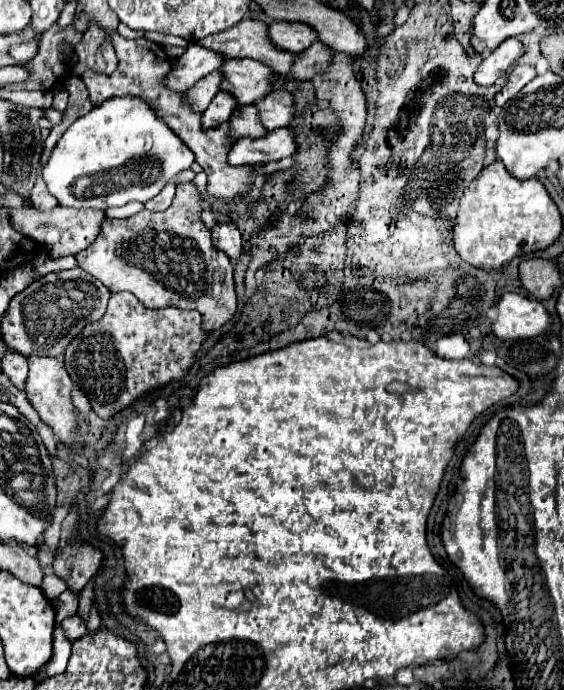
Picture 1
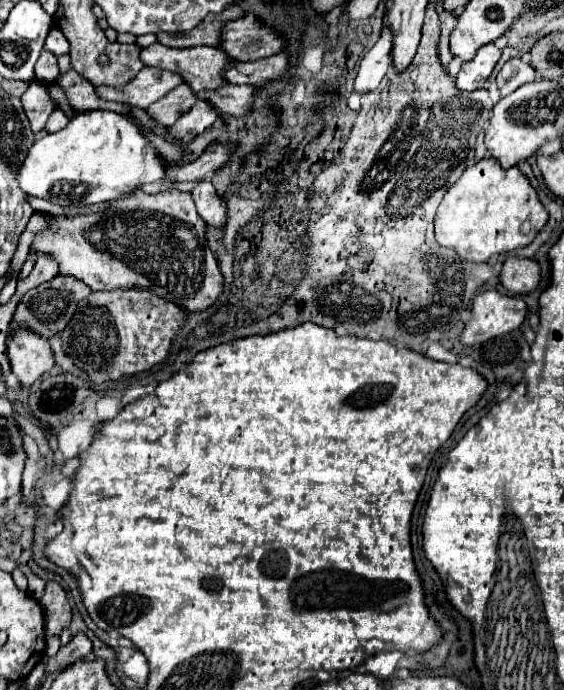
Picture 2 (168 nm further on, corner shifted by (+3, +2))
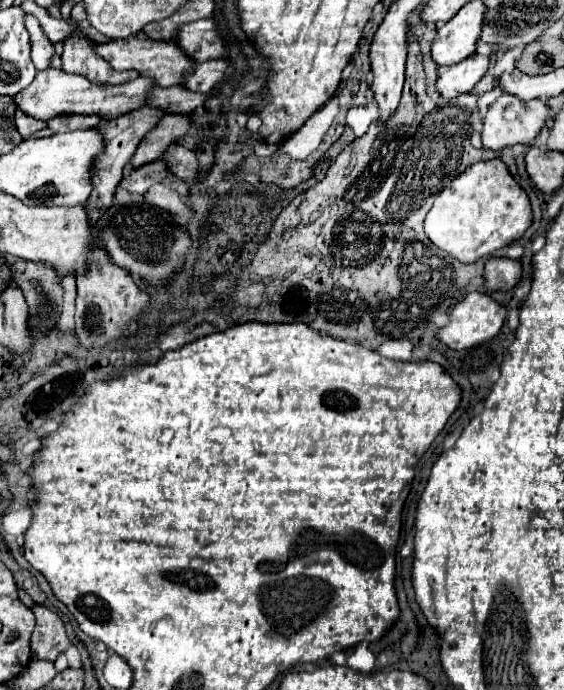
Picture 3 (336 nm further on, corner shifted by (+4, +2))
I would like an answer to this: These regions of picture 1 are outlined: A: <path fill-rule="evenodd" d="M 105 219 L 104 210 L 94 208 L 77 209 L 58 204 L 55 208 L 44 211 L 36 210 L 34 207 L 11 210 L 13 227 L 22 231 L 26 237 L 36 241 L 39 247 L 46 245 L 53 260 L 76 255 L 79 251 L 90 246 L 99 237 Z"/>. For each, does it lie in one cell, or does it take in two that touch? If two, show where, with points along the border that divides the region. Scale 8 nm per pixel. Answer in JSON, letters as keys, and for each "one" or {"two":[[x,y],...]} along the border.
{"A":"one"}

